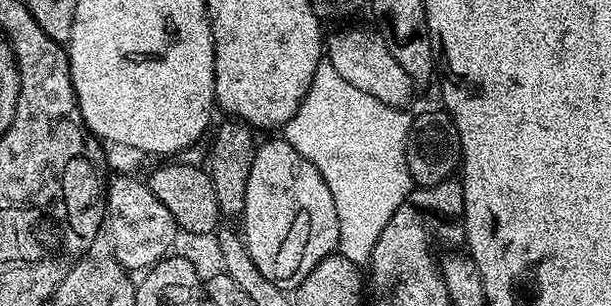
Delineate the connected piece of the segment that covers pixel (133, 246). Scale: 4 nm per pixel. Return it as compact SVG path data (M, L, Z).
M140 178L110 179L105 190L107 209L105 211L105 235L114 239L114 248L118 251L116 260L128 272L146 271L172 253L177 231L173 216L157 196Z

